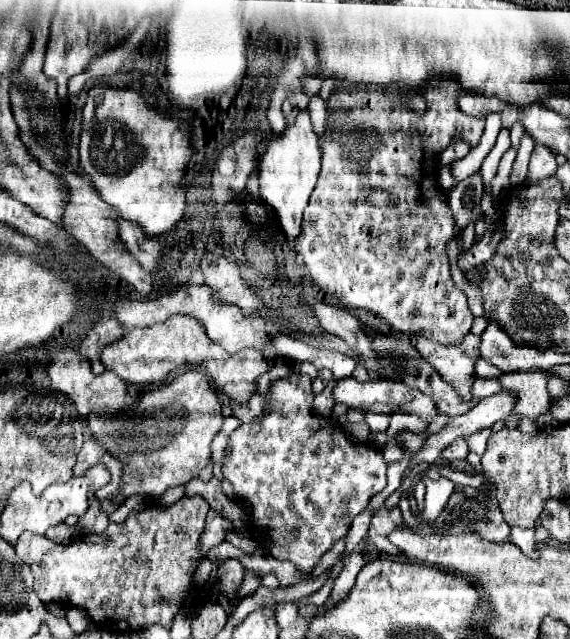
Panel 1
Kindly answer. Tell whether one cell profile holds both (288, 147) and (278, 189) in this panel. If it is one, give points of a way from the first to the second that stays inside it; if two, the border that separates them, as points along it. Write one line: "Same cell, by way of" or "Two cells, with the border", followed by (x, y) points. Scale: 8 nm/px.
Same cell, by way of (285, 168)

